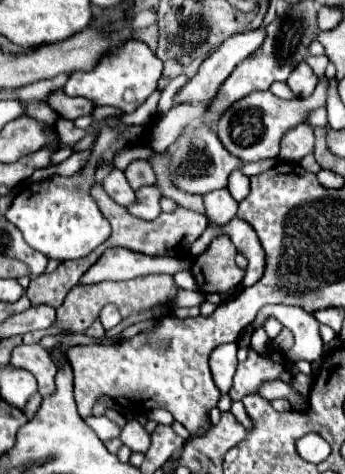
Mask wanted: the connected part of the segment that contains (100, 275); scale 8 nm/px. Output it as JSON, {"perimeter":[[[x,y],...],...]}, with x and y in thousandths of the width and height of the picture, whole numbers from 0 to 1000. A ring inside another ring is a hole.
{"perimeter":[[[313,523],[296,544],[232,586],[226,599],[267,603],[307,591],[383,591],[429,578],[493,578],[504,582],[522,570],[551,570],[557,544],[487,544],[487,540],[417,540],[365,523]]]}

